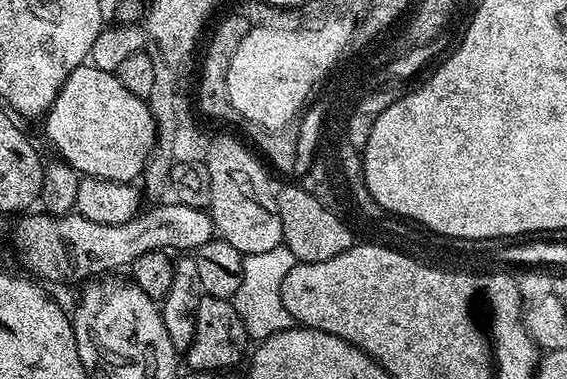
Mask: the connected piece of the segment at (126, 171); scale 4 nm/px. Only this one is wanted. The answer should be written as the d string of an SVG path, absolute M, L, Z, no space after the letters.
M90 64L78 66L67 77L57 100L53 100L42 122L43 134L48 144L59 153L56 155L78 175L89 178L134 183L142 175L156 147L157 123L151 115L150 105L144 99L133 96L133 92L129 92L129 88L125 88L125 84L121 84L112 71Z

